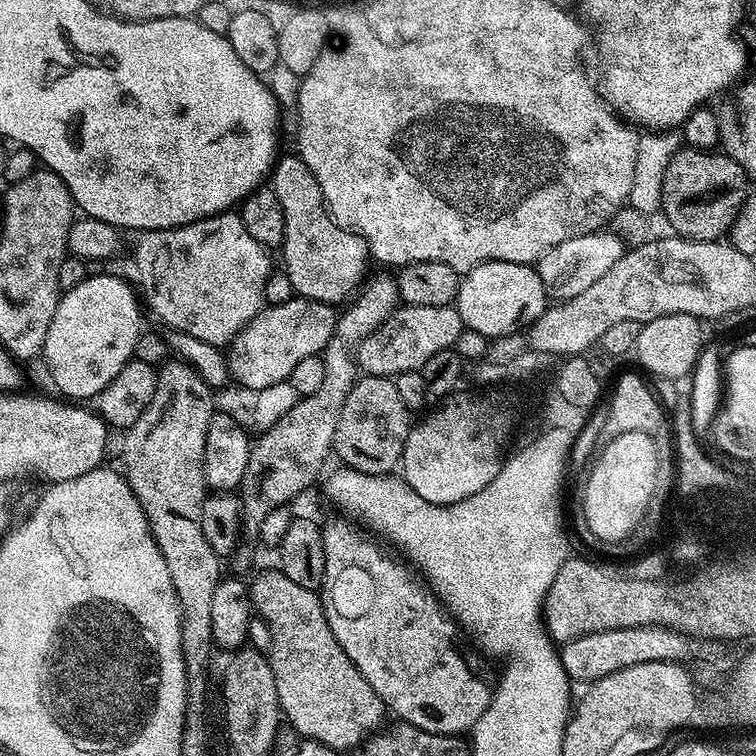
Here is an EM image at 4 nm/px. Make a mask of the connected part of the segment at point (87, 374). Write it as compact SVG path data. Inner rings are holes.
M105 274L89 276L87 280L61 295L42 353L42 360L48 363L48 372L52 375L57 390L61 392L57 392L61 397L71 398L76 402L91 401L100 395L106 385L114 382L114 374L118 374L118 370L122 370L122 366L126 366L126 362L135 357L136 343L142 331L142 304L138 299L137 289L133 285L132 288L122 277Z

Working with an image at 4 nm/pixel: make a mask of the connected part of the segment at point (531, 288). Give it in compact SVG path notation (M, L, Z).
M488 260L463 273L454 306L466 328L495 338L527 329L544 312L548 303L542 278L538 278L533 265Z

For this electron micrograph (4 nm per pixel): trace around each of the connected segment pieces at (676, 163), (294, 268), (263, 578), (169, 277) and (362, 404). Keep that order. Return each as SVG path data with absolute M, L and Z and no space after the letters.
M682 146L666 166L662 186L661 213L670 230L681 238L719 241L732 229L734 218L748 195L748 177L723 152Z
M299 154L281 155L272 166L270 186L274 194L278 194L278 206L282 206L284 219L284 264L282 270L290 278L293 293L305 300L317 300L323 304L339 305L339 300L347 301L365 283L364 271L370 265L368 244L357 232L338 226L333 222L328 208L324 205L322 190L318 186L318 178L310 174L310 166L302 162Z
M260 570L260 573L257 574L256 577L253 578L253 580L250 580L250 591L252 594L252 606L255 612L255 615L259 617L259 619L264 620L269 626L270 626L270 638L272 639L272 646L270 649L270 659L271 664L274 672L274 682L277 683L277 690L278 690L278 702L280 703L280 711L282 713L283 719L286 721L288 720L287 727L291 729L291 731L295 732L297 737L303 738L304 740L317 740L320 744L325 744L326 746L330 747L335 751L337 754L343 754L344 751L347 750L347 748L356 748L359 749L361 745L367 741L368 737L373 735L381 727L379 726L380 723L383 722L384 716L386 717L386 709L384 707L384 703L380 701L378 698L378 694L374 694L374 690L370 686L370 682L366 682L366 678L362 678L362 674L358 671L358 669L352 665L350 662L350 658L346 654L346 650L342 650L342 646L338 646L338 638L334 638L334 634L330 630L330 622L326 622L326 614L324 613L324 604L322 601L320 601L319 595L315 591L312 591L310 589L307 589L303 586L298 586L297 583L292 582L290 578L286 576L281 570L274 570L274 572L262 572L266 570Z
M235 211L177 228L148 230L141 236L136 244L138 288L147 311L149 308L165 329L227 346L265 307L266 278L274 271L271 255L254 242Z
M361 375L342 402L332 450L341 465L365 472L367 476L387 476L397 471L410 427L410 409L398 394L395 379Z

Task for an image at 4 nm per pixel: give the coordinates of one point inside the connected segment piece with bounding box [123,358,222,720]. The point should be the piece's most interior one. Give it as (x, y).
(164, 451)

